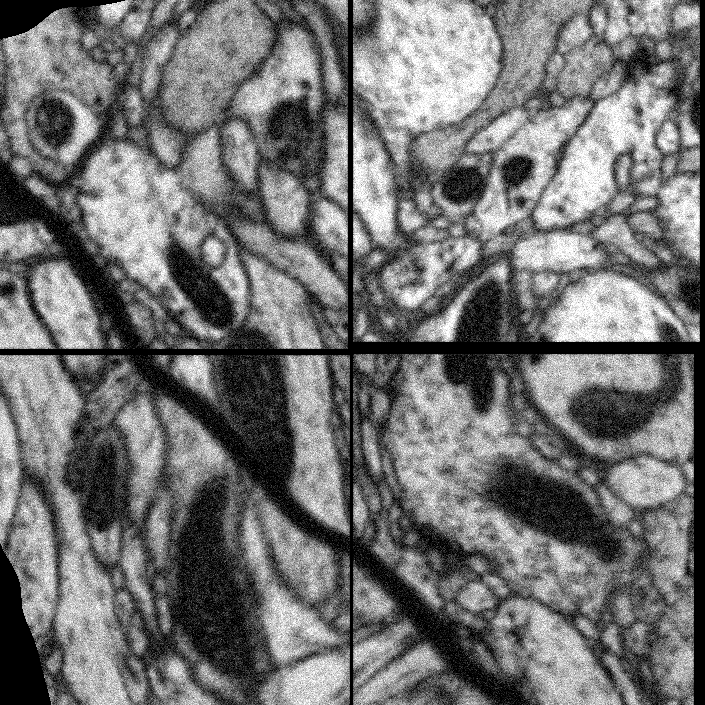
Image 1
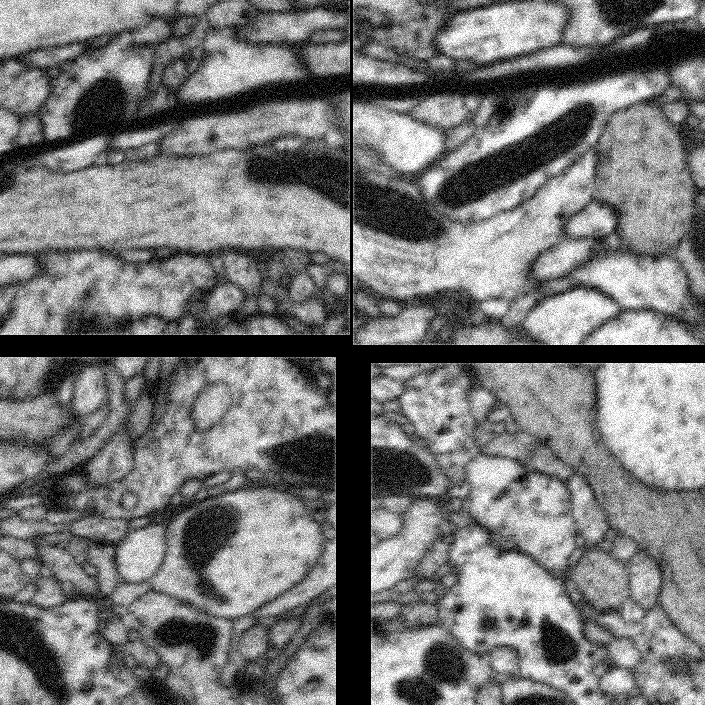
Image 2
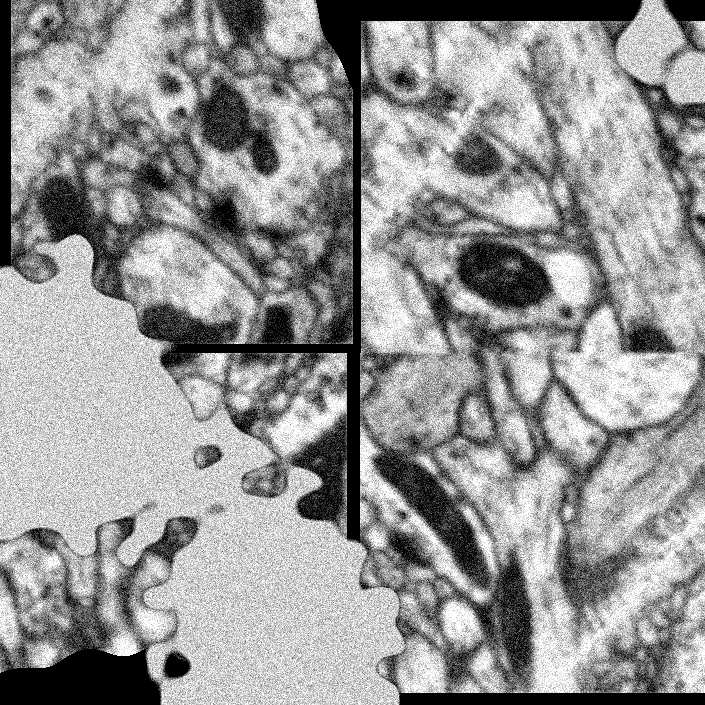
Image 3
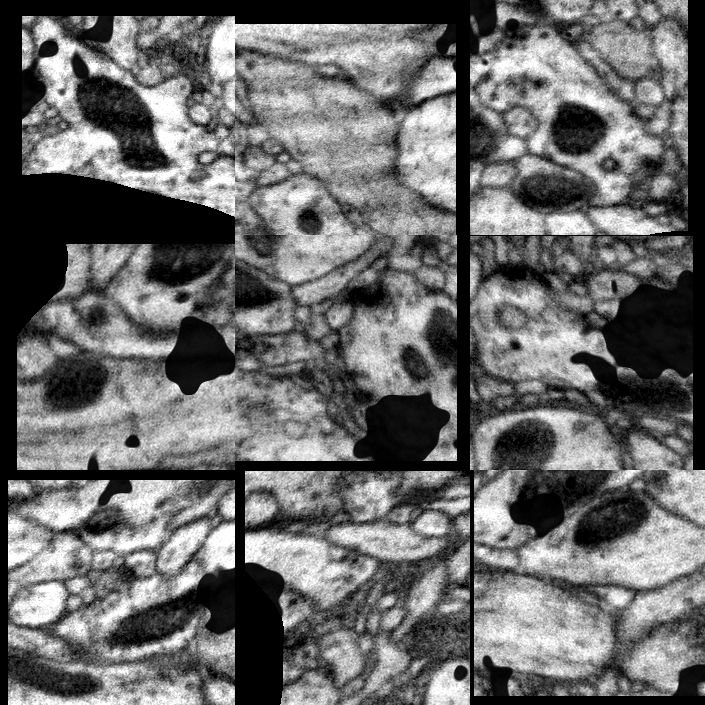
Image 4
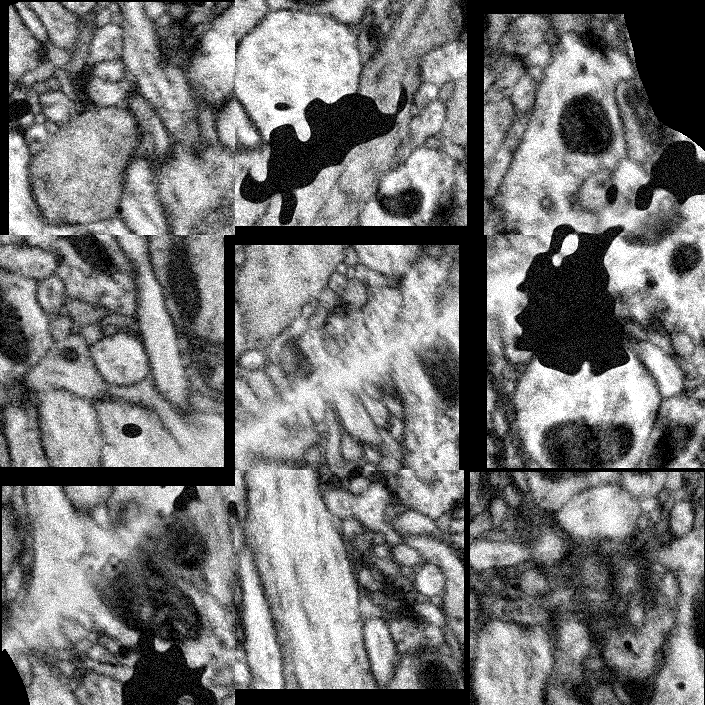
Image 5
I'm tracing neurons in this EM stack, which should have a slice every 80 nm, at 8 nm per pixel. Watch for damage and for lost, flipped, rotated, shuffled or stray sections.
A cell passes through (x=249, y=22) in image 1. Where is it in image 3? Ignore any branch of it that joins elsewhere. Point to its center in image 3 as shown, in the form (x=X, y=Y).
(x=414, y=404)

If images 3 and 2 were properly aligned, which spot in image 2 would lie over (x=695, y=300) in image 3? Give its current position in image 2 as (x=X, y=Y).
(x=29, y=231)

